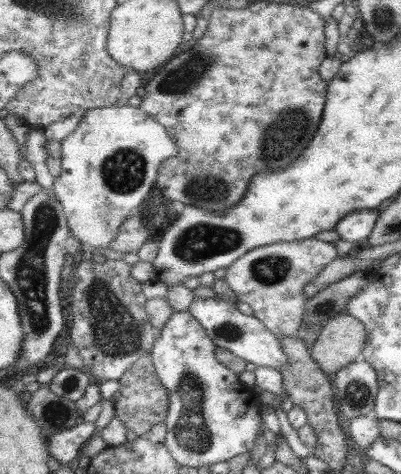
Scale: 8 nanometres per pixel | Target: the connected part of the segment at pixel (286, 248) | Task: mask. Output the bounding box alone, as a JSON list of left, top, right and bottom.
[223,238,338,338]

